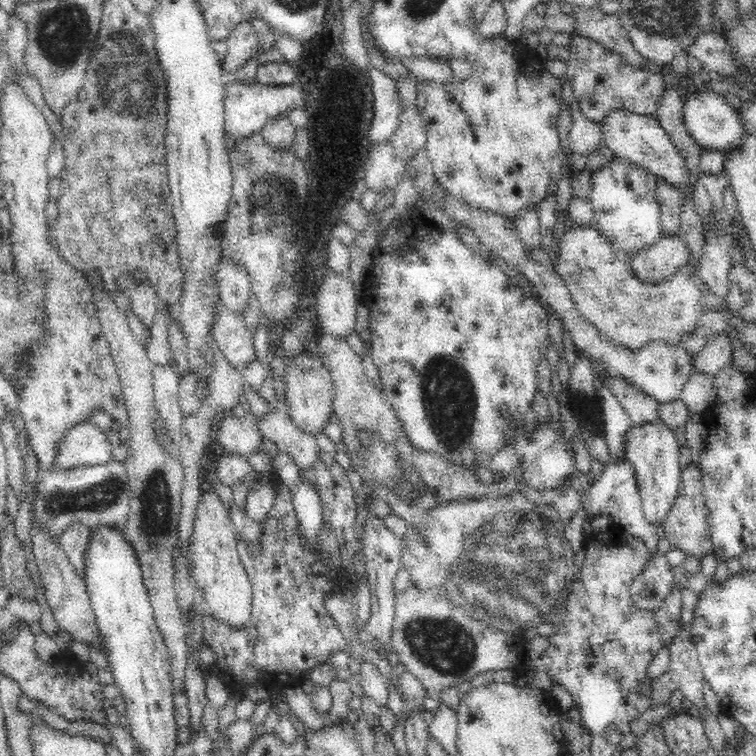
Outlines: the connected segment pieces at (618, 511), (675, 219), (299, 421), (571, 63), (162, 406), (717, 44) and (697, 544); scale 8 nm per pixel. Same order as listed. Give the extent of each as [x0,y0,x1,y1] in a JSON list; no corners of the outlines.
[[581,460,659,554],[656,180,683,234],[286,363,336,436],[552,32,667,124],[153,366,184,444],[687,31,738,75],[663,463,713,559]]

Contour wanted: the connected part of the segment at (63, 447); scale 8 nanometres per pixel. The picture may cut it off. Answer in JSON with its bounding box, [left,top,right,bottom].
[54,422,114,469]

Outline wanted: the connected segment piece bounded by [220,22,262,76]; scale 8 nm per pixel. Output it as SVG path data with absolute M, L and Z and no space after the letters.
M241 22L236 25L229 34L226 43L227 53L220 63L225 74L230 76L262 51L258 33L250 22Z

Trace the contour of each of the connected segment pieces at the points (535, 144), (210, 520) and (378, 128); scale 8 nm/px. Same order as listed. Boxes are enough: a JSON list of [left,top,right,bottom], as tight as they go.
[[417,35,562,218],[189,491,253,629],[367,67,404,144]]

